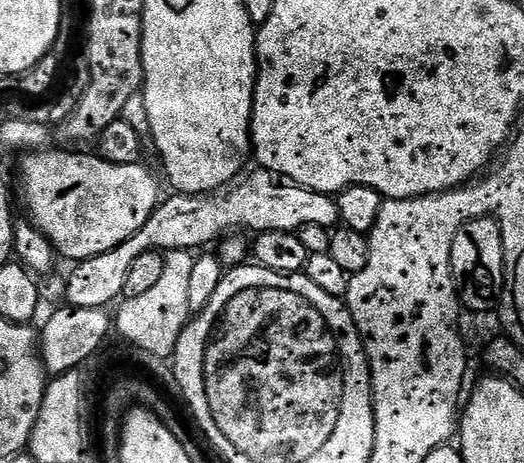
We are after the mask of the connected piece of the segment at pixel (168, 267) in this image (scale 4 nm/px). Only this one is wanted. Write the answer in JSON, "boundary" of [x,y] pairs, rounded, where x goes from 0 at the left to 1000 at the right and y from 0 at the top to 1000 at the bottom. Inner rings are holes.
{"boundary":[[[317,540],[313,553],[311,590],[300,611],[281,633],[239,644],[221,663],[219,721],[233,730],[233,741],[281,752],[300,769],[323,778],[328,775],[334,743],[342,743],[342,726],[365,685],[359,670],[361,620],[374,555],[365,540]]]}

